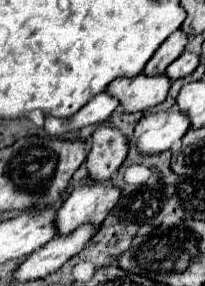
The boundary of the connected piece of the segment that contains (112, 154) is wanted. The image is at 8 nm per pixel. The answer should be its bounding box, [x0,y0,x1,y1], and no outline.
[87,125,129,181]

